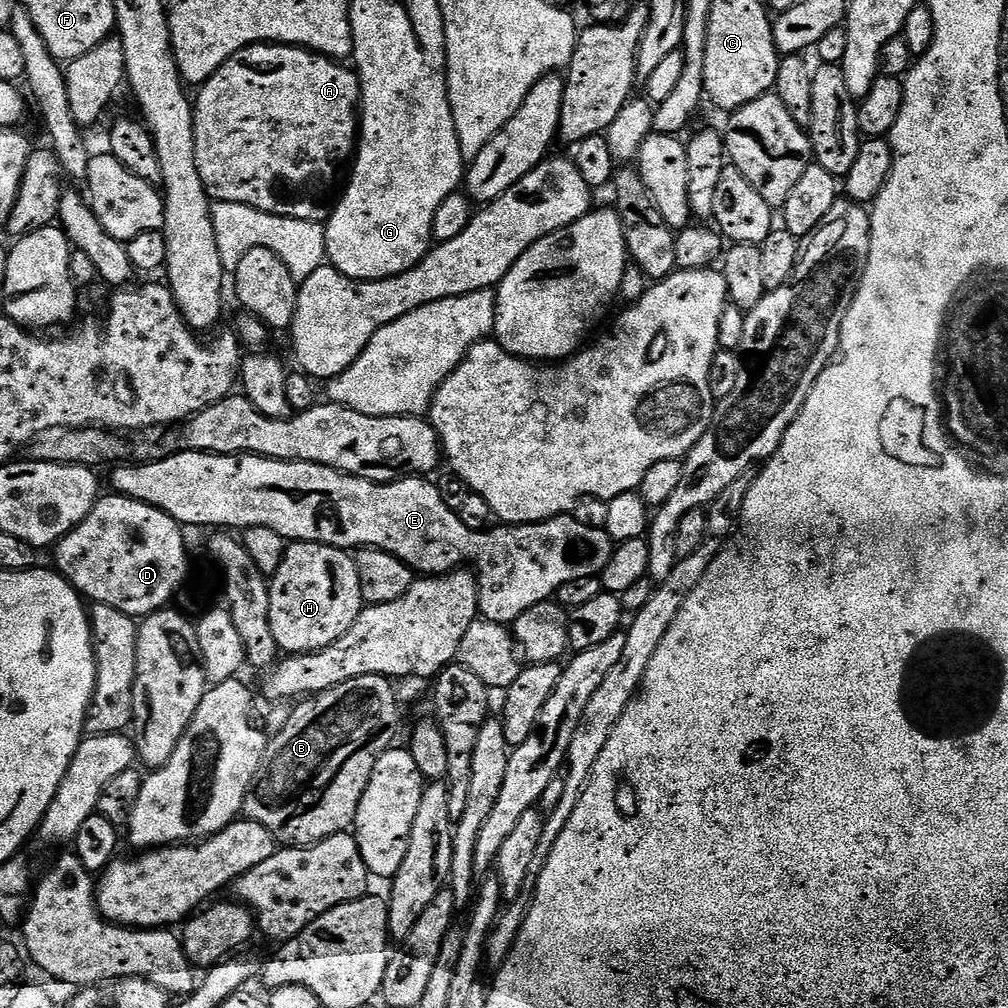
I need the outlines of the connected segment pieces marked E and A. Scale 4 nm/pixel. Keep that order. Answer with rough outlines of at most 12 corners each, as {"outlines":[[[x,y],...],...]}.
{"outlines":[[[173,452],[121,496],[177,524],[474,567],[515,625],[614,541],[575,515],[476,531],[431,479]],[[250,44],[194,96],[213,201],[324,224],[360,77]]]}

